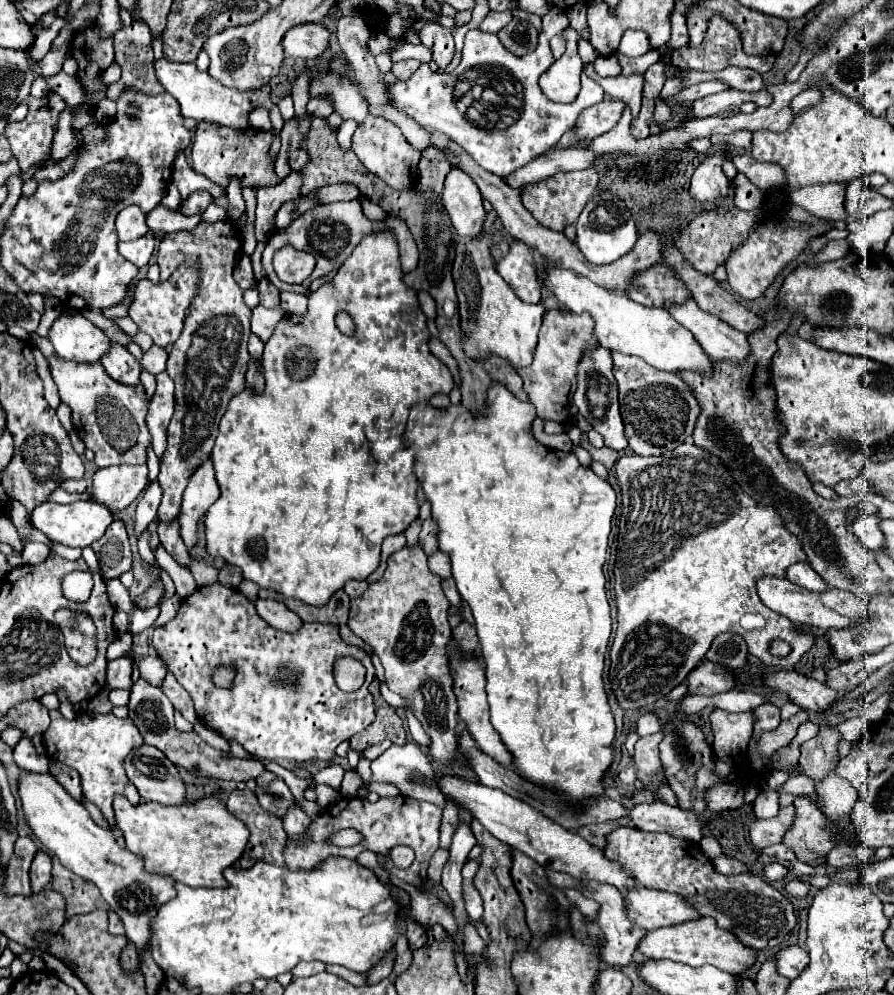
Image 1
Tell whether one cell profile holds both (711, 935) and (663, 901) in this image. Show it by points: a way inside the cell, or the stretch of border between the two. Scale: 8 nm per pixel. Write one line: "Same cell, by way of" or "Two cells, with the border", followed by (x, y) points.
Two cells, with the border (647, 931), (657, 930), (658, 928), (665, 928), (666, 926), (675, 926), (678, 924), (683, 924), (684, 922), (691, 922), (692, 920), (701, 917)

